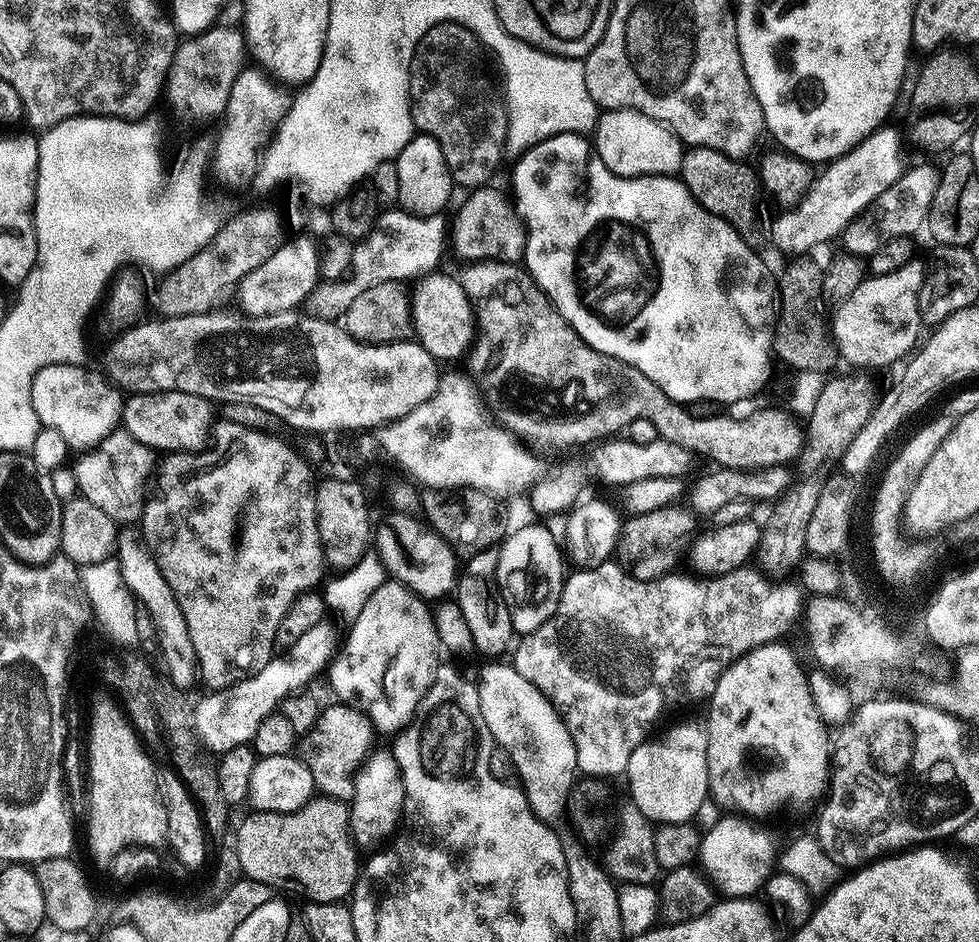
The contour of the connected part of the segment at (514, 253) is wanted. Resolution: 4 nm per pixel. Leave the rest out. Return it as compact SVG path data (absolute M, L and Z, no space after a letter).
M492 187L471 189L465 195L468 197L461 202L456 217L450 220L450 248L453 248L461 256L461 261L523 261L526 235L524 222L516 213L515 203L507 195L504 197L498 189Z

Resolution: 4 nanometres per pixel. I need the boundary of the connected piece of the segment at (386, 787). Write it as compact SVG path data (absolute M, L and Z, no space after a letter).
M376 750L360 765L355 777L356 785L350 801L350 835L357 849L372 850L383 845L401 823L404 811L404 787L400 767L396 765L391 751Z

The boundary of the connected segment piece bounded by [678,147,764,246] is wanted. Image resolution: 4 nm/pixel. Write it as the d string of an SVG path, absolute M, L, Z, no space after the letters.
M689 147L682 158L678 176L683 180L690 194L710 214L725 220L747 244L760 246L764 240L764 232L760 229L760 212L756 203L762 197L762 188L758 183L755 171L747 168L747 163L731 160L726 154L709 148Z

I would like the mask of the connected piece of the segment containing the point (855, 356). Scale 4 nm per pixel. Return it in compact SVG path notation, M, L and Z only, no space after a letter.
M914 258L906 266L894 270L894 274L869 275L854 294L835 305L836 313L830 316L830 331L843 363L845 360L853 364L856 370L884 368L895 360L903 361L917 347L922 329L918 294L925 271L925 261Z

